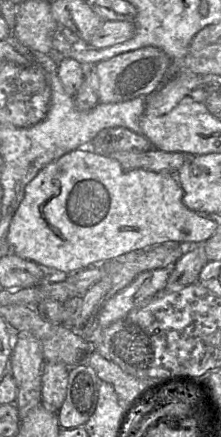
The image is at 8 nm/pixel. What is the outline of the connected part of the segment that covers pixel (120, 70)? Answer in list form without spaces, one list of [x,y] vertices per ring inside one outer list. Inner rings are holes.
[[[154,46],[125,52],[96,64],[94,67],[99,81],[99,103],[120,103],[138,97],[147,99],[161,86],[171,64],[172,59]]]

